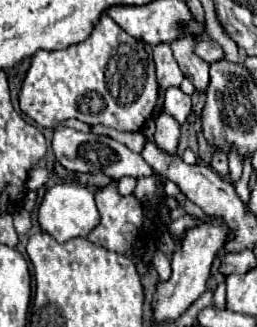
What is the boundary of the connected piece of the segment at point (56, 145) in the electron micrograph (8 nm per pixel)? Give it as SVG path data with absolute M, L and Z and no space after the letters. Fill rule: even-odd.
M57 128L53 134L53 152L57 162L67 168L69 172L81 172L81 174L97 174L97 172L105 172L105 176L119 180L123 176L131 176L131 178L143 178L143 176L151 176L153 170L151 166L143 160L141 154L131 152L125 144L109 138L109 136L97 136L93 132L83 134L79 130L73 128Z

